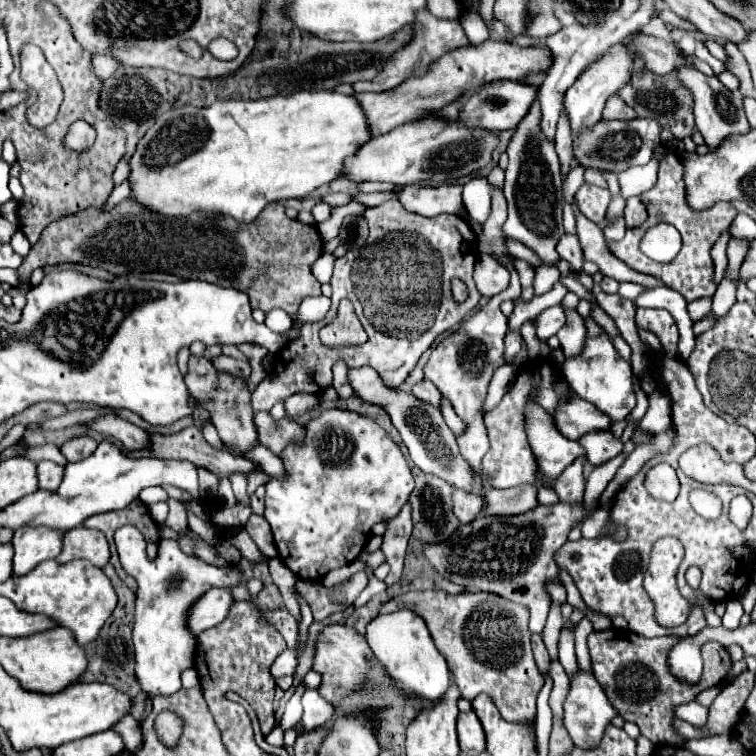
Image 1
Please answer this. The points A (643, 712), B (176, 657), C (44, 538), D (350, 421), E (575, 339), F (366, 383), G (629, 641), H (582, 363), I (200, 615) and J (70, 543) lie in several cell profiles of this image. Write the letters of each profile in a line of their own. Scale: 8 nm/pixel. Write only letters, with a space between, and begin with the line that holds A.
A G
B
C
D
E
F
H
I
J

